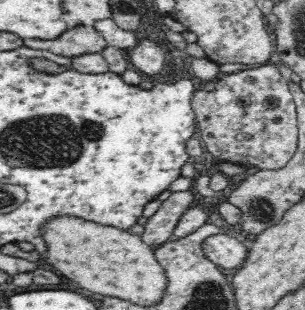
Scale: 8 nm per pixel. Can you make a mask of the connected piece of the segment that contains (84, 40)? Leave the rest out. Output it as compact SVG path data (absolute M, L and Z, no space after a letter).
M77 25L68 28L57 38L40 40L39 38L23 38L23 45L35 50L46 50L63 58L77 58L85 54L99 53L107 48L107 42L97 32L94 25Z

